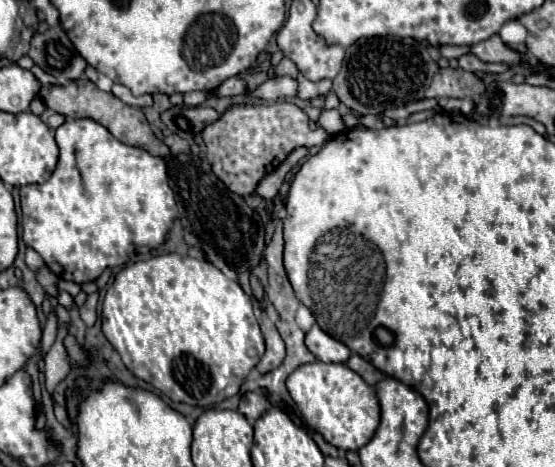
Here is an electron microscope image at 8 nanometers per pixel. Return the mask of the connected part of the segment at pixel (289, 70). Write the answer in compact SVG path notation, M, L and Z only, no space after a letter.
M283 58L277 64L277 68L275 68L275 76L291 76L291 78L297 78L297 74L299 74L297 66L291 60L287 60L287 58Z

